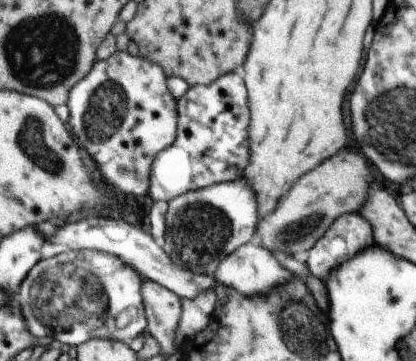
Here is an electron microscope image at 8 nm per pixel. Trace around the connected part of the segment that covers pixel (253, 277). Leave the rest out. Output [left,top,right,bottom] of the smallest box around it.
[213,243,294,297]

